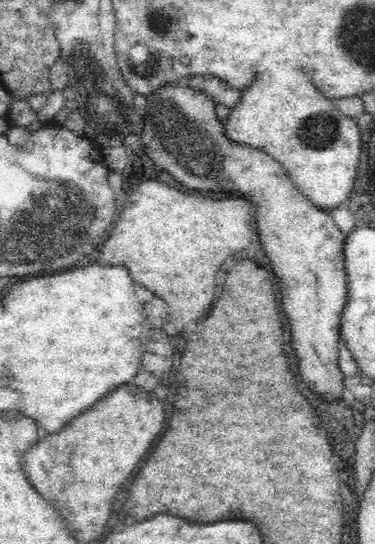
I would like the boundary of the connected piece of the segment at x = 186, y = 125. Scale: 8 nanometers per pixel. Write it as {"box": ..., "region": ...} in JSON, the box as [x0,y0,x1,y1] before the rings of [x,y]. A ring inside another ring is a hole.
{"box":[141,82,347,401],"region":[[[171,82],[161,86],[146,96],[144,108],[144,124],[141,143],[145,145],[145,153],[153,159],[153,163],[169,173],[177,183],[189,189],[201,191],[239,191],[249,201],[257,213],[257,225],[261,233],[261,247],[265,249],[271,263],[273,273],[279,278],[283,293],[283,309],[289,317],[289,325],[293,331],[293,349],[299,359],[299,375],[301,381],[321,399],[321,401],[337,401],[343,395],[345,376],[339,370],[339,342],[341,331],[341,311],[347,303],[347,278],[345,272],[345,256],[343,247],[345,237],[335,224],[330,211],[323,211],[313,205],[289,179],[283,171],[281,163],[269,157],[265,151],[243,147],[243,144],[231,141],[225,132],[224,123],[217,118],[215,107],[217,102],[211,96],[181,83]]]}

